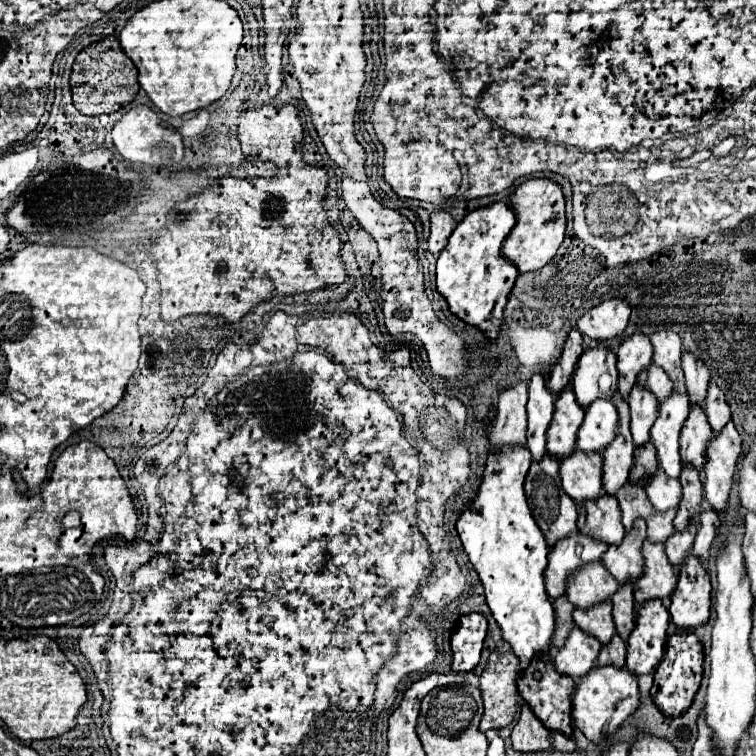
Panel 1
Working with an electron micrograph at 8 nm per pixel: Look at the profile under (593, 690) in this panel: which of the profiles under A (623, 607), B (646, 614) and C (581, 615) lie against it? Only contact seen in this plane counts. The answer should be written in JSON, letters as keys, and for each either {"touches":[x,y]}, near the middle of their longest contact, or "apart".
{"A":"apart","B":{"touches":[630,671]},"C":"apart"}

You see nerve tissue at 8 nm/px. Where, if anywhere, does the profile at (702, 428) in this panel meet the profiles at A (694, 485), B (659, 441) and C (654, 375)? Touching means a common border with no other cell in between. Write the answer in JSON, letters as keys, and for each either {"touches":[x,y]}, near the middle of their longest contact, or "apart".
{"A":{"touches":[692,465]},"B":{"touches":[680,432]},"C":"apart"}

